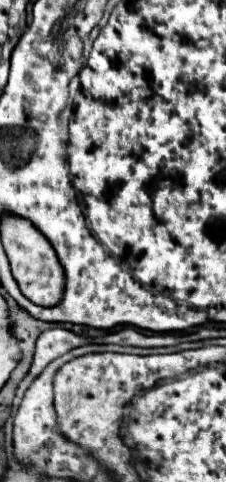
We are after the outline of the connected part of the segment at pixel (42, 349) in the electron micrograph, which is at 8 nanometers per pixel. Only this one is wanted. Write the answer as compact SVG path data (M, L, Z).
M54 328L54 330L46 330L40 334L38 342L36 342L36 354L34 354L34 362L30 372L26 374L26 378L18 384L16 390L16 400L22 398L22 394L26 392L26 388L32 384L32 380L46 368L46 364L50 364L54 358L62 356L64 352L86 344L84 336L76 336L70 330L64 328Z

